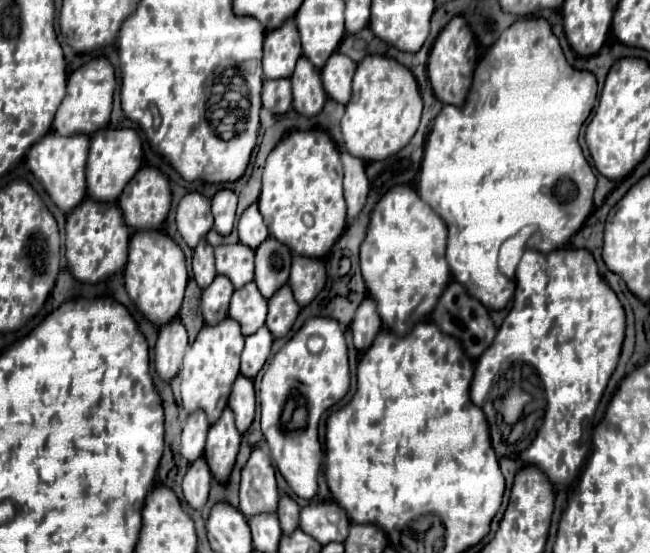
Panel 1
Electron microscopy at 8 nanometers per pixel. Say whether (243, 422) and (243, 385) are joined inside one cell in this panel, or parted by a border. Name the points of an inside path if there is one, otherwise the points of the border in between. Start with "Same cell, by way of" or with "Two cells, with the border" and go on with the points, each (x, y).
Same cell, by way of (240, 406)

